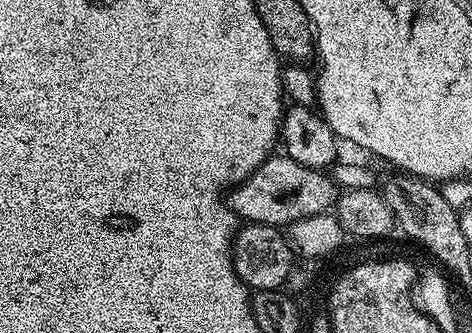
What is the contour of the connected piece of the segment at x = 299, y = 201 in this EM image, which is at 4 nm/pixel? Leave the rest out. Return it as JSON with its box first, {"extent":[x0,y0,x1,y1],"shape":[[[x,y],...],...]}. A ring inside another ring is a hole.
{"extent":[227,155,323,226],"shape":[[[270,155],[268,160],[228,193],[227,203],[242,221],[251,224],[288,226],[303,218],[312,218],[323,212],[321,206],[321,176],[316,168],[299,166],[290,156]]]}

